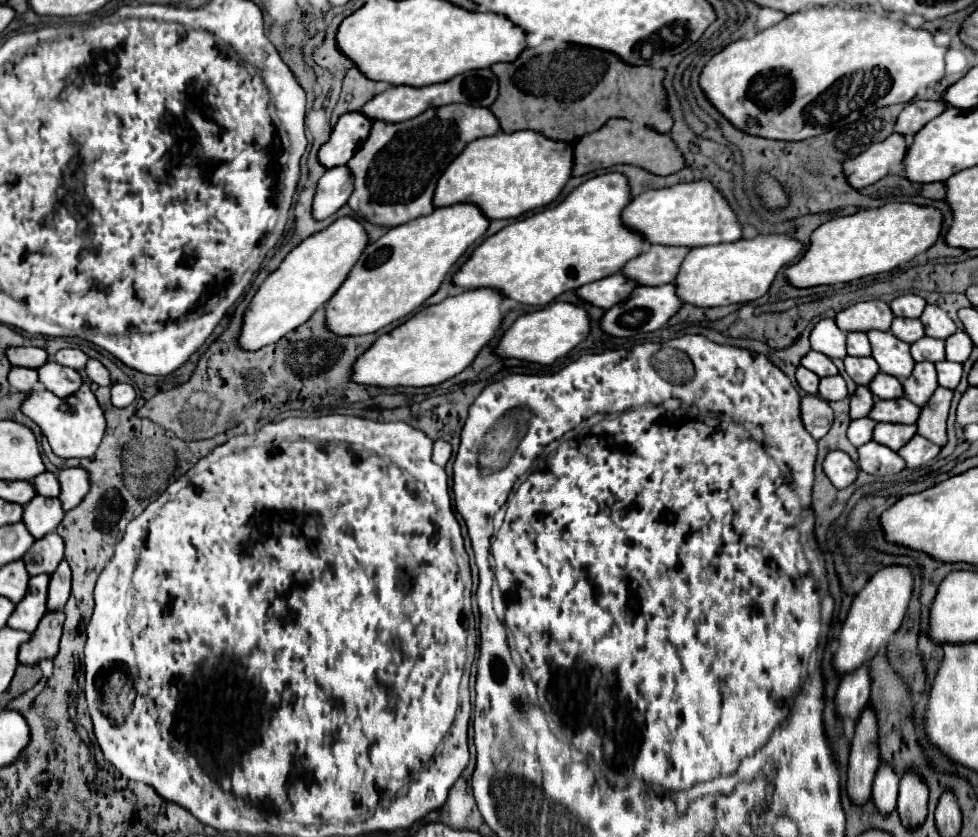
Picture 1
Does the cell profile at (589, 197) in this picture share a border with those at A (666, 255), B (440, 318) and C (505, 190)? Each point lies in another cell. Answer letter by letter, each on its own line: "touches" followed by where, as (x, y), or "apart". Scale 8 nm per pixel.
A: touches (634, 256)
B: touches (483, 287)
C: touches (533, 211)

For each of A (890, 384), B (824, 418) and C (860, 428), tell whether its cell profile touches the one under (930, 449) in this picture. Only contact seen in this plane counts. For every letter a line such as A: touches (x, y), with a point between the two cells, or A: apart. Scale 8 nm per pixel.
A: apart
B: apart
C: apart

